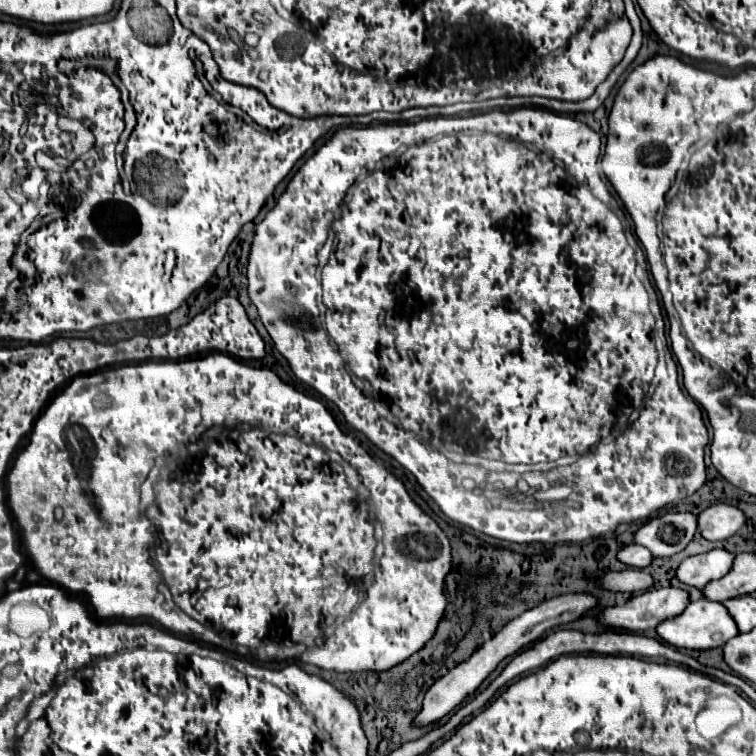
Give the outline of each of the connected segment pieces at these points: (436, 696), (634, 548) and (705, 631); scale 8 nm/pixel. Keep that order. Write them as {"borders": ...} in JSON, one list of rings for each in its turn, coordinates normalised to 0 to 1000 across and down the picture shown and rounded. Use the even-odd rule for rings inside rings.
{"borders":[[[[749,786],[749,788],[735,788],[730,794],[720,794],[709,804],[696,807],[690,815],[675,820],[659,839],[653,839],[648,847],[643,847],[619,873],[614,873],[606,881],[601,881],[593,892],[587,892],[585,897],[579,897],[566,910],[566,915],[561,921],[561,929],[558,929],[558,939],[548,950],[548,960],[558,963],[558,960],[569,960],[569,958],[577,958],[579,952],[585,952],[590,944],[595,944],[622,918],[627,918],[632,913],[632,907],[648,894],[648,889],[653,889],[653,884],[659,881],[659,876],[664,876],[669,868],[680,865],[680,862],[685,862],[688,857],[698,854],[701,849],[712,847],[725,833],[767,817],[780,804],[788,804],[788,791],[786,788],[780,788],[780,786]]],[[[833,720],[817,730],[817,741],[833,751],[854,751],[862,743],[862,733],[852,722]]],[[[921,794],[913,796],[902,812],[897,812],[894,817],[884,817],[878,823],[873,823],[873,828],[868,828],[868,839],[894,854],[894,857],[910,857],[910,860],[937,860],[937,857],[950,857],[958,854],[966,844],[971,844],[976,839],[974,825],[968,823],[968,817],[963,815],[960,804],[952,796],[939,796],[939,794]]]]}

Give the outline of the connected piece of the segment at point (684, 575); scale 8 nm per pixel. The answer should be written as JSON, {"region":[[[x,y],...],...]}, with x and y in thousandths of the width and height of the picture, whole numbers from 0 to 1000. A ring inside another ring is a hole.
{"region":[[[944,725],[939,730],[921,733],[902,741],[902,746],[894,751],[894,765],[902,772],[931,778],[937,767],[955,765],[968,751],[968,741],[971,741],[971,733]]]}

